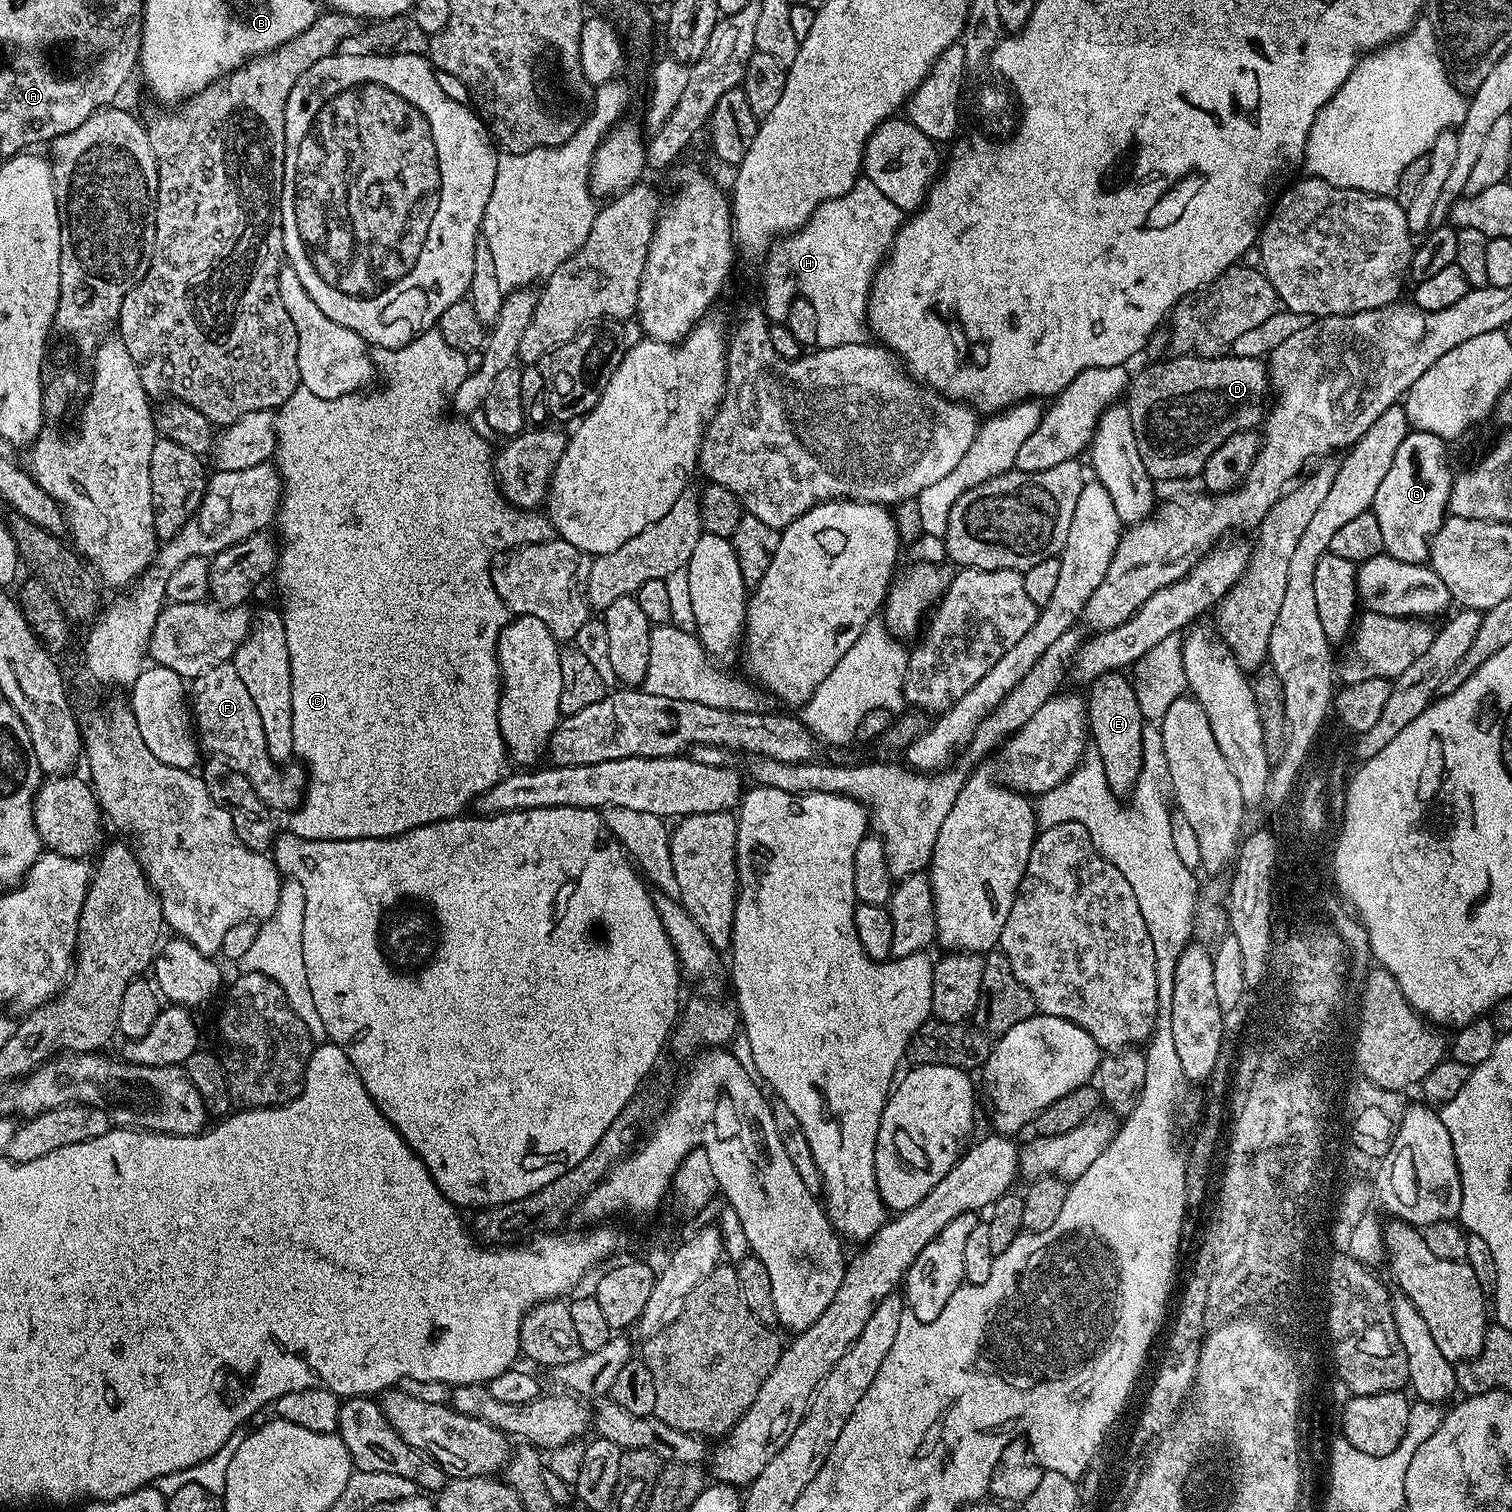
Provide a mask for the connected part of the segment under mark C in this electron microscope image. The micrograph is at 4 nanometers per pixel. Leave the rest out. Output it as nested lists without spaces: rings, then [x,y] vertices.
[[[392,356],[392,388],[372,391],[327,400],[318,398],[318,394],[310,394],[310,390],[301,386],[275,413],[274,463],[284,481],[284,491],[274,521],[275,527],[280,527],[281,536],[274,581],[284,595],[282,615],[286,626],[286,650],[290,650],[294,753],[301,756],[299,759],[308,777],[304,803],[289,815],[292,817],[286,828],[298,838],[307,840],[386,838],[439,820],[450,820],[461,815],[467,804],[469,807],[477,796],[490,790],[490,786],[505,776],[510,761],[498,726],[500,663],[496,657],[496,643],[500,632],[510,622],[510,613],[496,593],[492,567],[497,558],[517,548],[557,539],[556,528],[547,515],[516,508],[504,499],[496,483],[494,448],[468,425],[467,419],[449,418],[448,428],[440,428],[440,424],[436,424],[432,416],[424,416],[420,408],[412,412],[412,388],[396,388],[396,356]]]

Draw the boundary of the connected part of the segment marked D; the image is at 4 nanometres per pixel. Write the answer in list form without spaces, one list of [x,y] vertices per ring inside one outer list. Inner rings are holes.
[[[1225,354],[1223,356],[1173,355],[1171,359],[1172,360],[1170,360],[1170,358],[1163,358],[1149,363],[1146,366],[1149,368],[1142,369],[1137,376],[1135,373],[1135,375],[1131,377],[1126,393],[1126,407],[1130,414],[1130,422],[1134,426],[1134,438],[1138,438],[1138,454],[1142,454],[1142,466],[1146,466],[1149,476],[1156,482],[1160,482],[1160,480],[1184,480],[1187,476],[1199,477],[1206,466],[1206,458],[1210,458],[1210,454],[1214,454],[1214,450],[1218,450],[1218,446],[1222,446],[1222,442],[1226,438],[1230,438],[1230,434],[1255,429],[1257,425],[1263,421],[1266,415],[1266,405],[1270,400],[1268,366],[1263,359],[1236,357],[1233,354]]]

